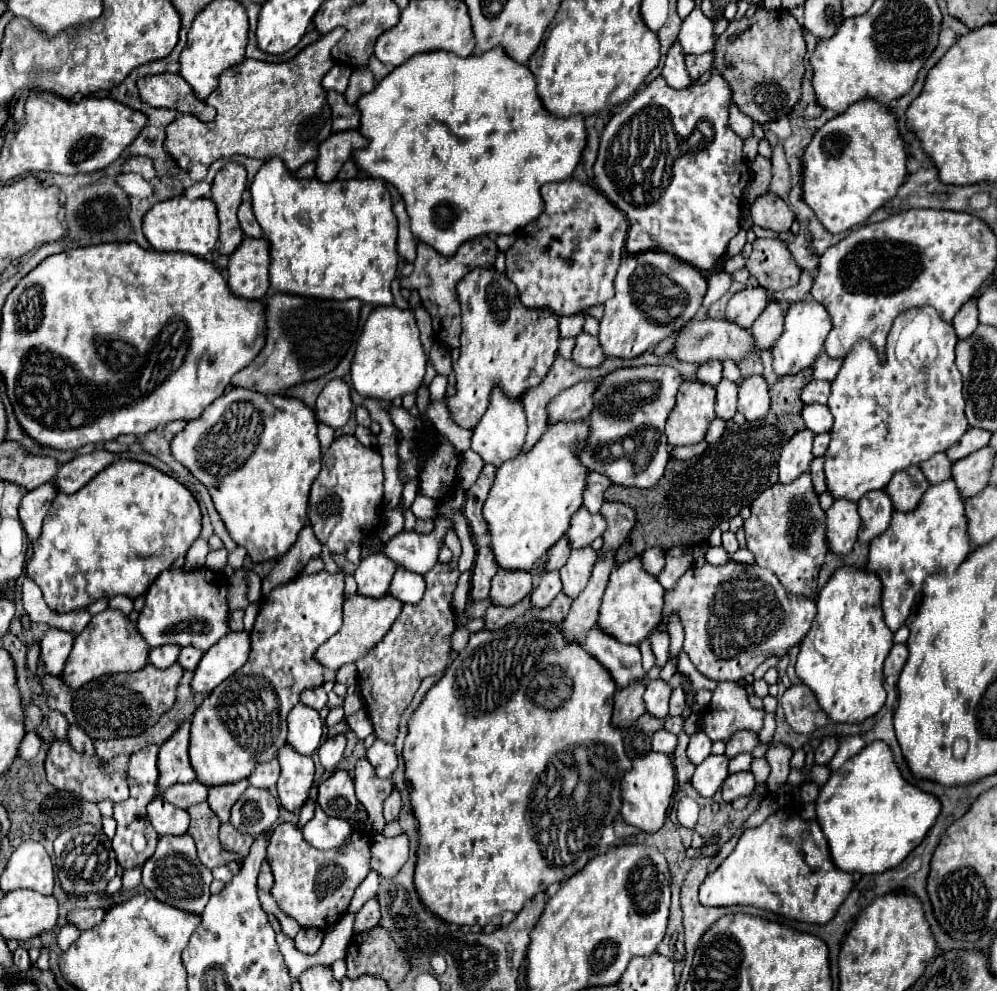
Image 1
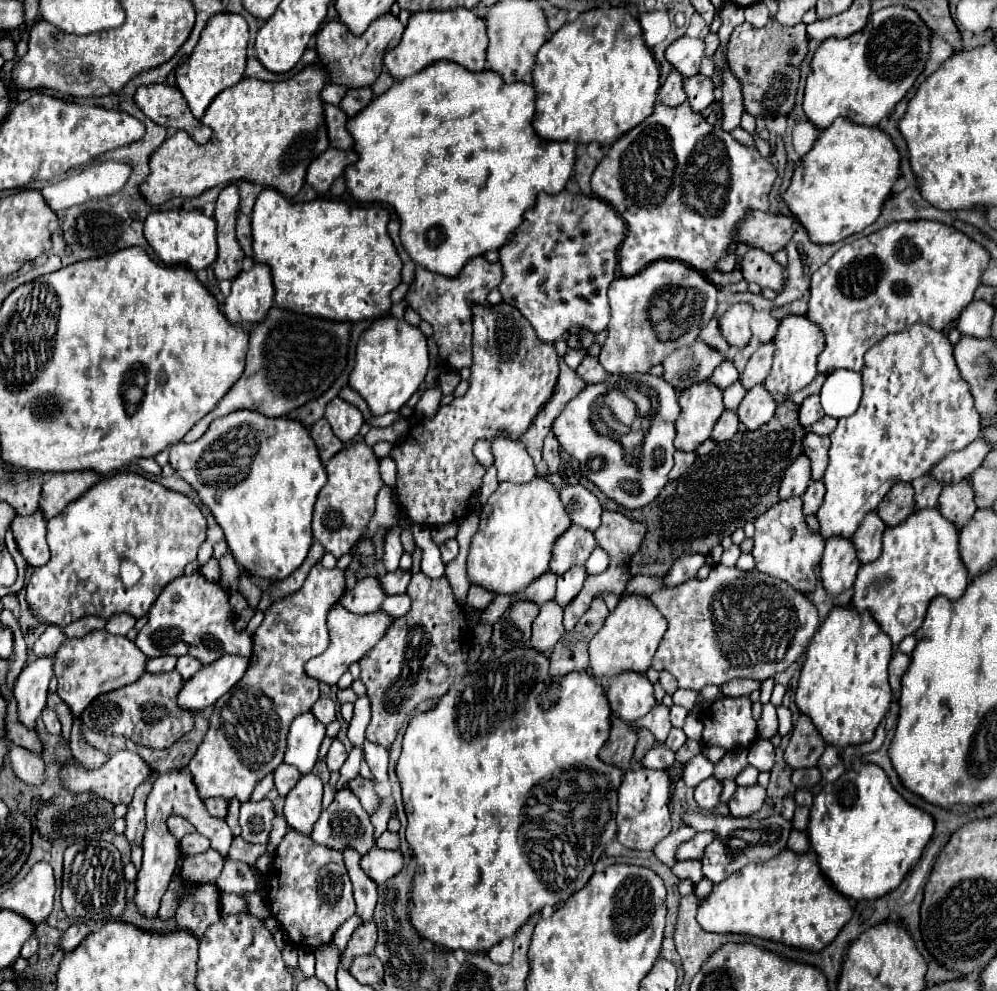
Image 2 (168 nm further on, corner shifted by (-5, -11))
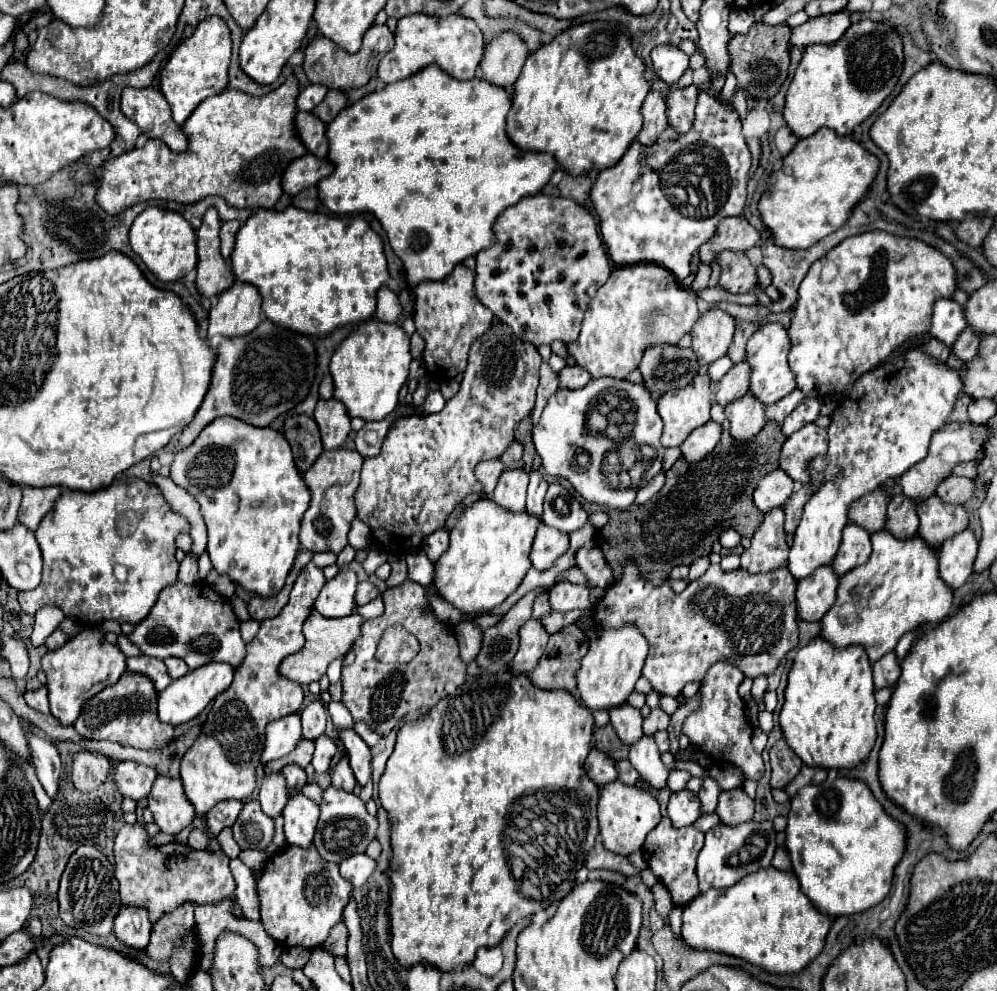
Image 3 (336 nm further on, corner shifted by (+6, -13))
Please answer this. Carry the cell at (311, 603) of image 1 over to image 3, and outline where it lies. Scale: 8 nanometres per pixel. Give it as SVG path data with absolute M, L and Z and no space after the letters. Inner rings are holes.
M308 563L298 575L288 605L274 619L260 621L260 631L246 647L246 659L236 671L232 685L214 699L202 735L186 751L180 777L186 797L196 807L196 815L206 815L216 803L238 799L246 801L256 785L256 767L264 751L264 729L270 721L298 711L302 705L302 687L278 675L282 659L304 645L302 623L312 611L312 603L324 585L324 577L314 563Z

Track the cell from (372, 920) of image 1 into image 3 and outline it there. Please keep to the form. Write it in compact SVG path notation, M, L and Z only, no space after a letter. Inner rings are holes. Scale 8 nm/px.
M340 921L338 925L334 925L330 929L330 935L326 937L326 943L322 943L322 947L326 951L330 951L334 957L344 957L346 955L346 941L348 941L348 931L346 931L346 925Z

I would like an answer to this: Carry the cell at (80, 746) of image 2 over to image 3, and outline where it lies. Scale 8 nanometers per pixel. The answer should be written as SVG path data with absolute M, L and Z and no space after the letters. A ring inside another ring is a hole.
M76 753L72 765L72 783L78 791L94 791L110 775L112 763L104 755L96 753Z

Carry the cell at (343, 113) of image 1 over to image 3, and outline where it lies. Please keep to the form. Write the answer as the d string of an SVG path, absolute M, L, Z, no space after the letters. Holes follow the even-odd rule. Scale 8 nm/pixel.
M298 111L294 119L296 119L294 125L298 129L298 139L302 139L304 147L308 147L312 155L318 155L318 159L324 159L328 155L326 125L312 113L304 113L304 111Z

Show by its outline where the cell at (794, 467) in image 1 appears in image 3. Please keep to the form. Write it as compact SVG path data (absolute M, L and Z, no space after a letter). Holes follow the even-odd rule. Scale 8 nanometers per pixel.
M774 469L770 475L760 479L754 491L754 505L762 513L768 513L774 507L782 507L786 499L792 495L792 491L794 491L794 481L782 469Z

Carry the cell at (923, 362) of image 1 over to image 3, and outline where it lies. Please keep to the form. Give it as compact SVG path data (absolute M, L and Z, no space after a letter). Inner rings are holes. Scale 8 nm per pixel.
M918 347L906 349L904 353L896 355L896 359L882 363L880 367L862 375L858 383L854 383L854 389L848 395L848 399L832 413L832 425L828 427L830 435L828 459L836 463L840 471L838 475L832 475L824 481L818 495L812 495L812 499L808 499L802 521L794 533L794 545L790 547L790 557L788 557L788 569L792 567L790 573L794 575L794 579L800 581L810 573L814 573L818 567L832 563L840 547L842 529L848 523L848 507L852 501L878 489L886 479L898 479L906 469L910 469L912 465L916 465L926 457L934 431L946 425L948 415L960 391L962 391L962 381L958 379L958 371L938 363Z

